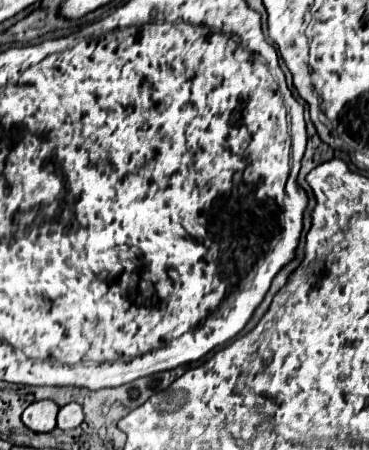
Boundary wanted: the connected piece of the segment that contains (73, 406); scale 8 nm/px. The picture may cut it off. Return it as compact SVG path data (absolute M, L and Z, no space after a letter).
M68 403L64 407L60 407L58 411L58 427L60 429L74 429L84 421L84 411L82 405L78 403Z

